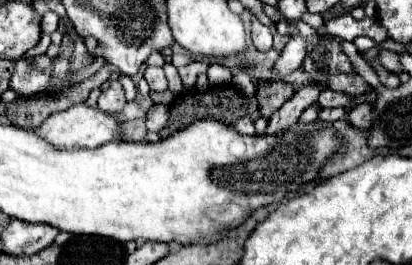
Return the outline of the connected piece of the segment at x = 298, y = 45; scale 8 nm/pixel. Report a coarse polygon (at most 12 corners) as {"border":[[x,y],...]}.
{"border":[[293,34],[275,70],[291,74],[307,58],[307,38]]}

